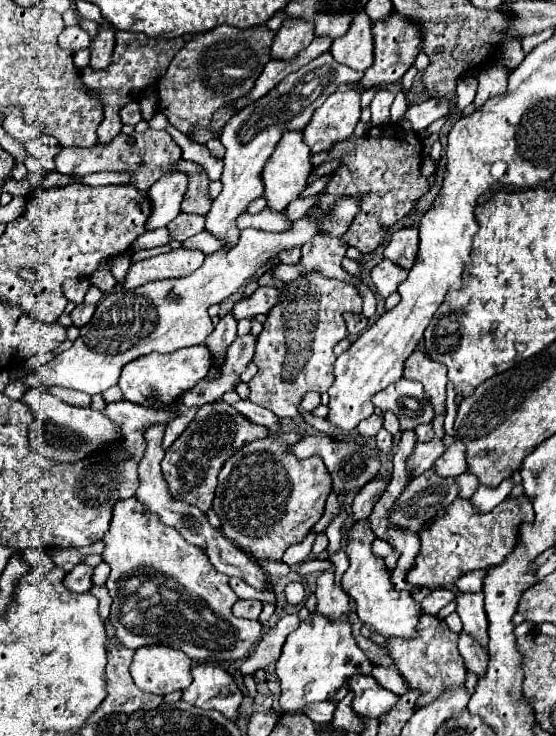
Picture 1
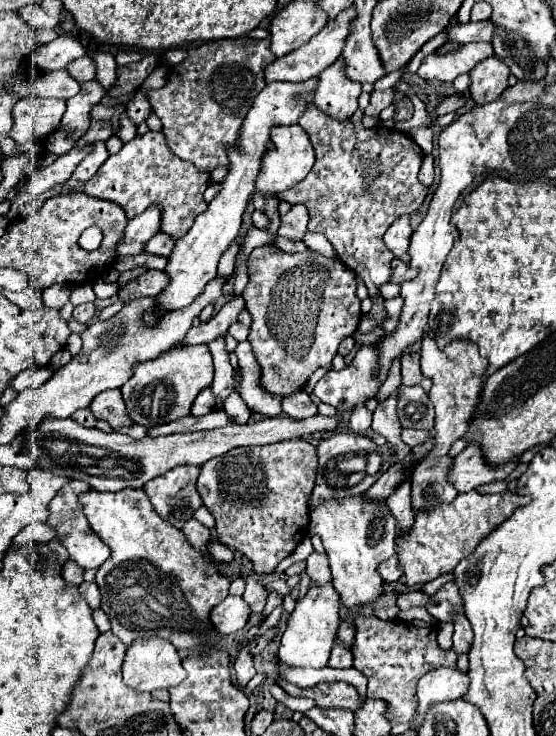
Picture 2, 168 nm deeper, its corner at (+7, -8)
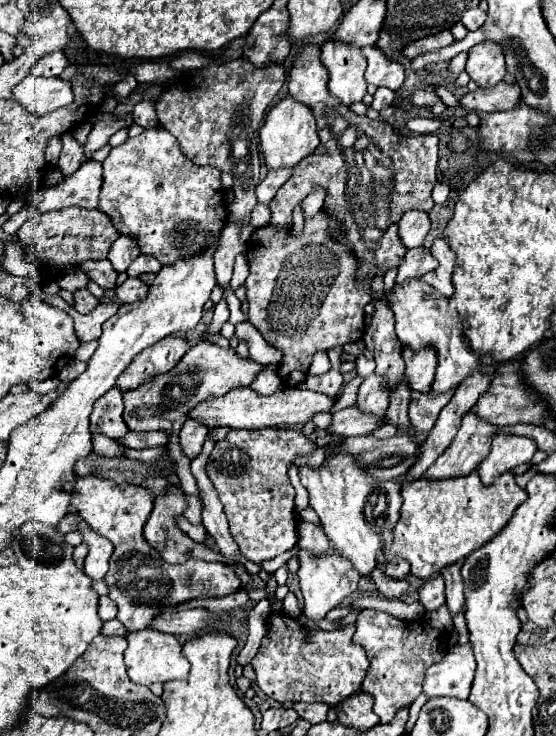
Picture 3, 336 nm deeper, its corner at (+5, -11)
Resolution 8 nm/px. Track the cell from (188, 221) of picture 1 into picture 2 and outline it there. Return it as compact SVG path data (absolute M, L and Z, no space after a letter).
M156 233L154 239L146 245L146 253L150 255L162 255L162 257L168 257L170 255L170 249L174 249L174 239L166 237L166 233Z

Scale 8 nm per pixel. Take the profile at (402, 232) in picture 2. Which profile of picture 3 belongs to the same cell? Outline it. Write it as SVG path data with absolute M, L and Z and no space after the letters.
M406 212L398 222L398 236L406 248L420 248L430 230L426 212Z

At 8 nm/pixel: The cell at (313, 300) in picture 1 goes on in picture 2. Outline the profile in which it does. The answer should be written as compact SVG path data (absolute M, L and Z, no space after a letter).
M272 245L256 247L248 257L250 281L242 291L246 309L252 315L252 327L248 341L262 367L260 383L266 391L286 397L298 389L304 389L306 381L318 367L330 369L332 357L344 337L352 335L360 323L360 299L356 297L356 277L338 259L328 259L318 251L284 253Z

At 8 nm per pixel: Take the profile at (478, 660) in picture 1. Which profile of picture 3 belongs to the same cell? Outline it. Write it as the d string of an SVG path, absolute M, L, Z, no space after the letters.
M452 564L452 566L444 568L442 576L444 576L444 580L446 580L446 606L448 606L450 614L456 616L456 614L462 612L462 608L464 608L460 566L458 566L458 564Z

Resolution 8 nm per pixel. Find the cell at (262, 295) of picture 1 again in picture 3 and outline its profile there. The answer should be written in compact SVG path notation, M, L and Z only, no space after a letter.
M168 336L160 342L156 342L152 348L146 348L144 352L140 352L140 356L136 356L136 360L132 360L132 364L116 380L116 386L124 392L130 388L138 388L148 378L172 370L172 366L190 348L192 348L192 344L186 338Z

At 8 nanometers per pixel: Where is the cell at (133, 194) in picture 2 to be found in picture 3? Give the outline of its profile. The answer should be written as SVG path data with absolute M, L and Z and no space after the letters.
M162 126L144 130L136 138L128 138L122 146L112 148L104 160L104 182L100 190L100 210L108 214L120 234L138 238L142 254L154 254L162 264L172 264L202 250L204 232L220 232L226 222L224 190L220 172L212 166L196 166L182 154L176 138Z

